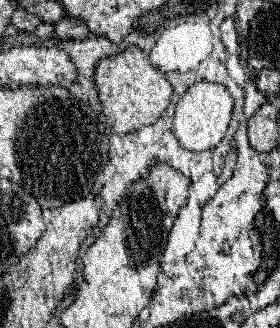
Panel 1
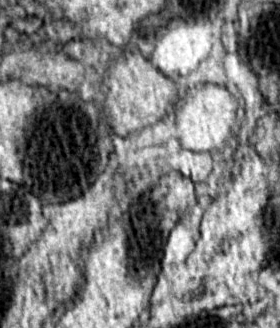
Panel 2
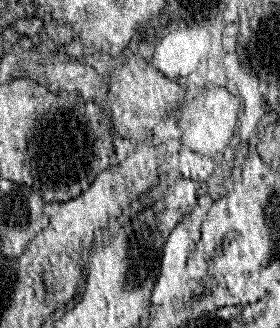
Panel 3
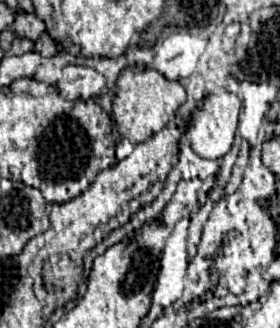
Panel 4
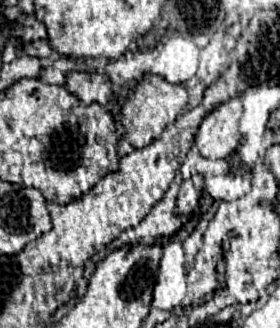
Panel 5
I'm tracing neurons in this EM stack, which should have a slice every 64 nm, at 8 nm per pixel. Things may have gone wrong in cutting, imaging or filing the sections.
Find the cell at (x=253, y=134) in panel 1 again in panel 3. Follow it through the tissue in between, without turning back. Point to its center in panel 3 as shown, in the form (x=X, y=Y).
(x=277, y=146)

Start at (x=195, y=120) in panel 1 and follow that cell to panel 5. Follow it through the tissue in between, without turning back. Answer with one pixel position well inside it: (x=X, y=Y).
(x=219, y=136)

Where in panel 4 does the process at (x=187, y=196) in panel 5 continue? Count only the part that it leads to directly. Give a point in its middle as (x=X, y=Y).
(x=119, y=292)

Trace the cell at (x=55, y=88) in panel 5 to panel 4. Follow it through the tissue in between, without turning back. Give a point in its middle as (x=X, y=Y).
(x=29, y=133)

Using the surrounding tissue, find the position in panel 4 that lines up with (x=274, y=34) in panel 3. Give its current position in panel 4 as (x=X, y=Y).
(x=274, y=34)

